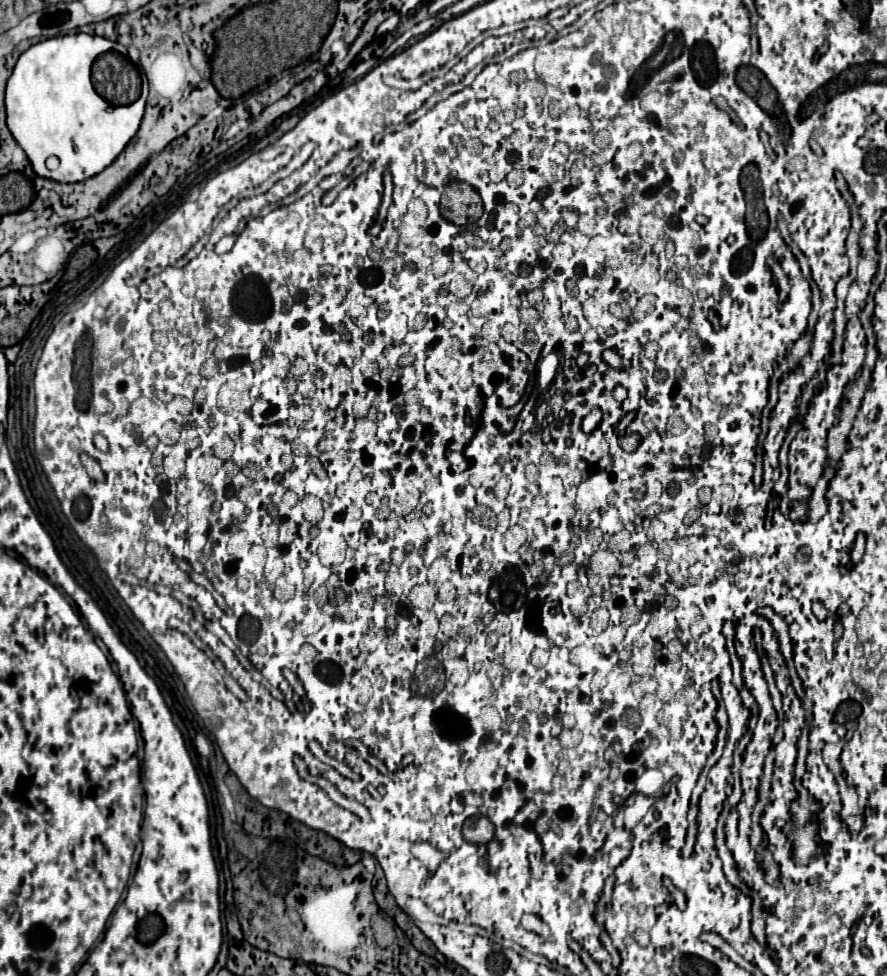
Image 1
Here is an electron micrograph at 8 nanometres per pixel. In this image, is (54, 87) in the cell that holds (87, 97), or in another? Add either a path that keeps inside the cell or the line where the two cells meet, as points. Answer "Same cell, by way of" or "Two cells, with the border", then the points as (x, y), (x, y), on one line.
Same cell, by way of (71, 96)

